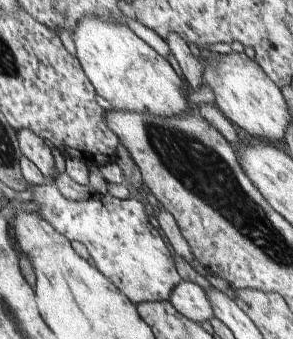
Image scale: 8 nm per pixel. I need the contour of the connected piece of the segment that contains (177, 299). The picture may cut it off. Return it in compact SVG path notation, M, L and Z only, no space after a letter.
M181 280L172 289L172 295L170 295L168 301L182 316L198 323L209 320L214 316L205 290L191 281Z

